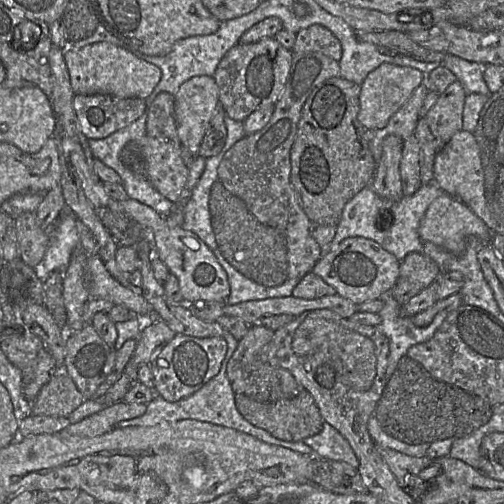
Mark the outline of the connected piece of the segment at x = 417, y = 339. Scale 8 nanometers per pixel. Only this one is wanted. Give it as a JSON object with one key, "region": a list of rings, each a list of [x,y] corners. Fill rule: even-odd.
{"region":[[[391,293],[384,294],[380,299],[384,301],[384,306],[379,313],[382,321],[378,326],[374,327],[378,327],[379,330],[387,337],[389,342],[388,366],[385,374],[386,384],[387,380],[393,374],[399,360],[407,355],[408,349],[414,345],[424,343],[431,339],[447,318],[448,313],[441,311],[435,315],[434,319],[427,327],[416,327],[412,322],[412,318],[401,316],[401,305],[394,299]]]}

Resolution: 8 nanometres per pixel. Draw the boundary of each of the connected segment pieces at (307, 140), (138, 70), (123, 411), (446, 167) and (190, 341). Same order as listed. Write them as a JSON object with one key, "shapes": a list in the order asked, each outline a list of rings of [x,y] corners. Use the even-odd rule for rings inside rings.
{"shapes":[[[[336,76],[315,87],[304,103],[290,152],[290,179],[302,209],[312,223],[337,226],[346,203],[363,188],[371,186],[377,162],[364,138],[366,129],[358,121],[359,95],[358,84]]],[[[96,42],[79,49],[67,47],[64,59],[75,94],[104,94],[119,98],[146,99],[161,79],[161,70],[127,49],[109,42]]],[[[124,400],[106,406],[102,411],[95,413],[80,422],[66,427],[65,432],[78,437],[97,437],[117,427],[122,421],[142,416],[147,410],[147,404],[129,404]]],[[[461,130],[437,152],[433,167],[433,183],[450,196],[464,204],[481,199],[484,185],[484,173],[480,158],[480,149],[473,133]]],[[[176,334],[149,364],[155,394],[168,402],[190,396],[219,373],[226,352],[227,343],[222,337],[196,338]]]]}

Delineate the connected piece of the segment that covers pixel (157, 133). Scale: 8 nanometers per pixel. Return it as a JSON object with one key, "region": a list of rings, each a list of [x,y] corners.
{"region":[[[168,92],[159,93],[150,107],[144,136],[129,142],[122,149],[120,158],[127,168],[146,178],[162,196],[180,203],[186,194],[189,168],[181,157],[182,144],[177,134],[174,108],[174,96]]]}

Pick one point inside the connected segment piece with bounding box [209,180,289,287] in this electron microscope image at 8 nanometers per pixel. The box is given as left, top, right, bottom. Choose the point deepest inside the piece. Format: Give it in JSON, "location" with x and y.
{"location":[259,252]}

